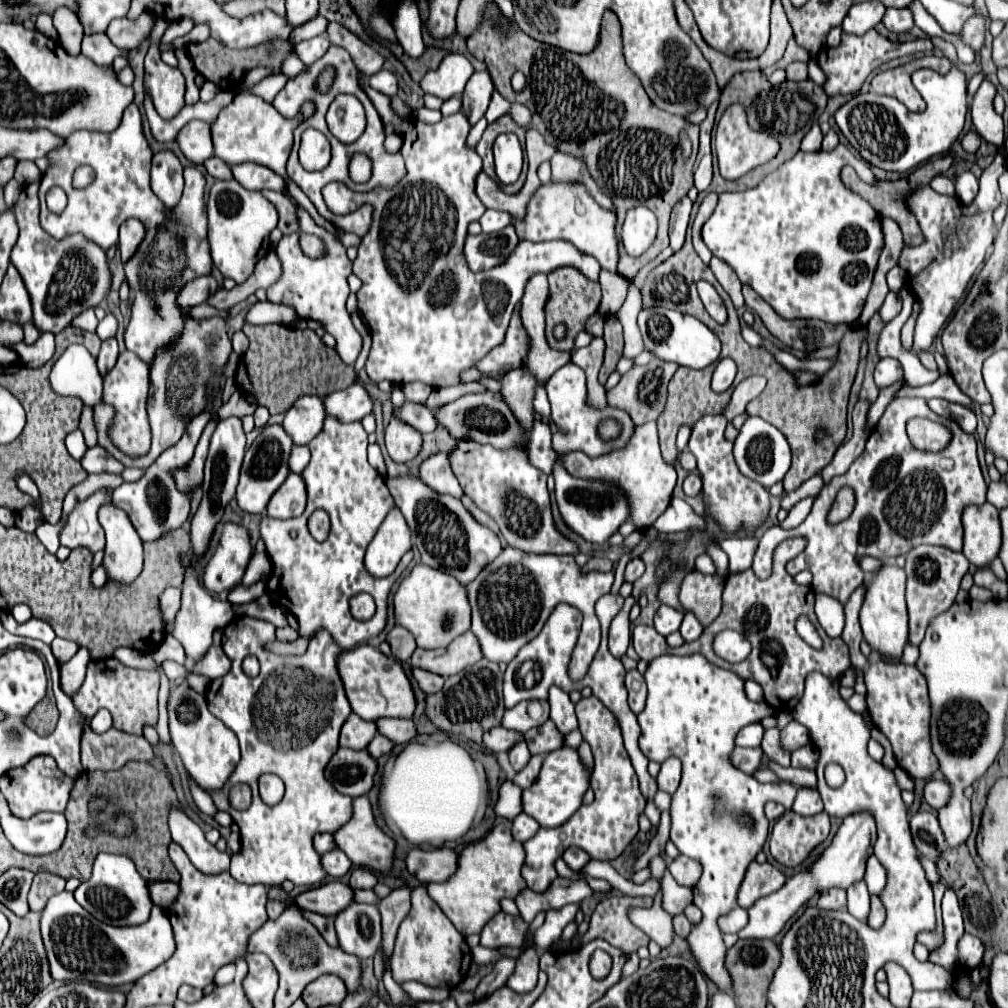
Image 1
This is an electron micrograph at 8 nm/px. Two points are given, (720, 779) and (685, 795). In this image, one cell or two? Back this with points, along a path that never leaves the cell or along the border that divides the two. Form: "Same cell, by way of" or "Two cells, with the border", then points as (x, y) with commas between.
Same cell, by way of (697, 795)

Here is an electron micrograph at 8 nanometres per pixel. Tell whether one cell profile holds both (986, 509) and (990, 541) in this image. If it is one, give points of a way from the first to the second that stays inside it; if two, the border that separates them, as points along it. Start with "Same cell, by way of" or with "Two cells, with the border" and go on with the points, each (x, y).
Same cell, by way of (989, 525)

